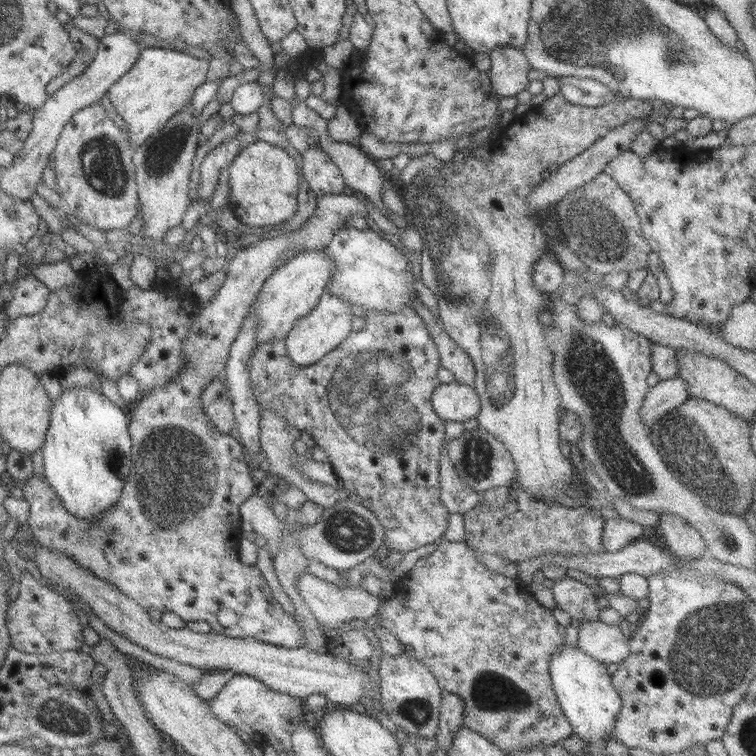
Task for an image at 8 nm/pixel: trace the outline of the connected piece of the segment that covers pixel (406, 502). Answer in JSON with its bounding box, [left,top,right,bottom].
[249,306,450,552]

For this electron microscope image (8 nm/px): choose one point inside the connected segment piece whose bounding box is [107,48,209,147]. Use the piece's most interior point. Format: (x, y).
(162, 82)

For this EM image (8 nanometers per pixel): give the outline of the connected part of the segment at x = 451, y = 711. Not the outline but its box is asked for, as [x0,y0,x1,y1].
[434,691,465,752]

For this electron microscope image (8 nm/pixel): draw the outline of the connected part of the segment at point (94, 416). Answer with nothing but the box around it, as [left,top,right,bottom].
[44,388,132,521]

